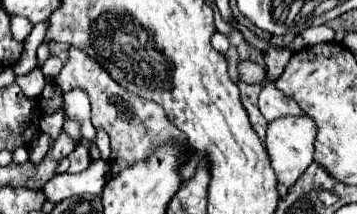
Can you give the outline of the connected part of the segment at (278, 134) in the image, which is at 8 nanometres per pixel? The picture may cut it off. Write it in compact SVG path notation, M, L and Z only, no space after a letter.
M301 114L301 116L285 116L285 118L275 118L269 122L267 128L267 152L271 156L271 166L275 170L275 176L281 184L291 186L295 180L305 172L305 168L313 162L313 142L317 136L317 126L315 120Z

